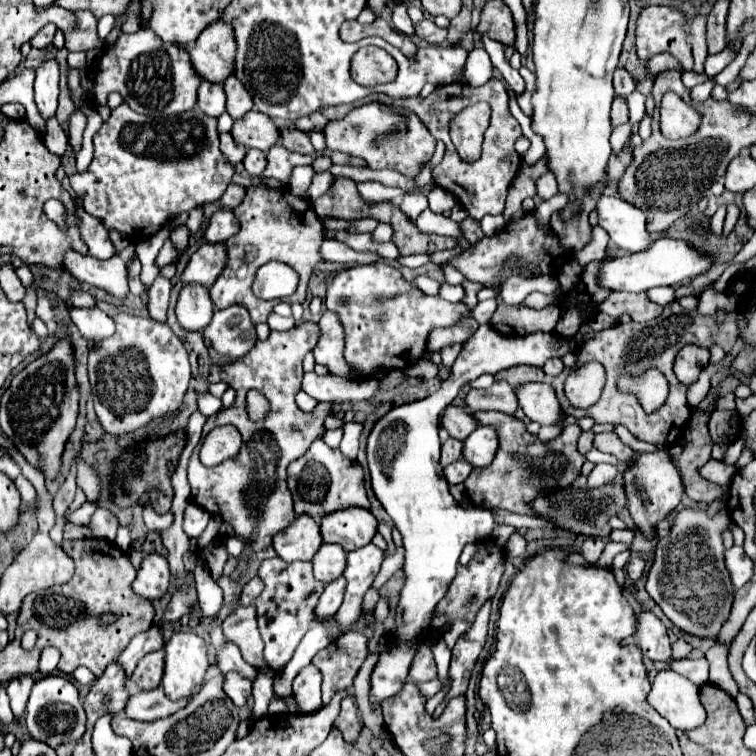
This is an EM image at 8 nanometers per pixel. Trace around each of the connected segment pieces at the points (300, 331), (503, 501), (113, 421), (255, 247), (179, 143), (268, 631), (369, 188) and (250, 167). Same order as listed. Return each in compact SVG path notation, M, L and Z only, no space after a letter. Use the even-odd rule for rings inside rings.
M303 322L289 332L271 332L271 336L265 342L259 340L253 346L247 358L241 358L231 366L211 366L209 380L229 384L231 388L235 388L237 398L231 408L223 408L217 414L209 416L203 436L215 426L233 424L239 430L243 444L235 458L229 458L213 468L207 468L199 462L199 446L195 446L187 466L187 480L191 486L193 502L203 506L207 512L219 514L223 522L231 524L235 536L247 540L243 552L249 556L271 546L273 536L285 530L295 520L295 512L291 510L291 492L287 488L285 468L293 460L301 458L311 446L311 442L323 438L325 434L323 420L327 416L327 410L331 410L331 402L317 406L317 410L309 414L301 412L295 404L295 394L299 392L303 378L301 360L309 350L313 350L317 338L317 324ZM249 390L261 392L271 404L271 410L263 418L263 422L251 422L247 416Z
M475 412L473 416L479 424L493 424L499 434L499 448L493 462L485 468L473 468L465 480L465 488L473 504L491 510L505 508L517 514L531 514L527 502L531 502L531 498L535 498L539 490L567 488L581 474L585 456L577 452L577 438L581 436L579 424L567 426L557 438L559 444L557 440L541 444L525 432L525 424L515 416L507 416L503 412Z
M119 312L113 316L115 332L93 344L87 370L95 398L95 412L105 432L125 434L157 416L175 412L183 404L191 378L187 350L165 322Z
M249 186L245 200L233 210L233 214L239 220L241 230L231 238L231 242L227 242L225 268L217 276L217 282L209 288L215 308L223 310L227 306L239 304L249 310L251 320L255 324L267 322L275 302L265 302L261 298L255 298L255 294L251 294L251 282L255 278L255 270L271 260L295 268L295 272L299 274L299 286L293 296L285 298L285 302L303 304L307 298L307 282L313 272L313 266L321 260L319 246L323 242L321 236L323 224L319 222L313 206L307 204L305 198L299 198L283 188L267 190L263 186Z
M125 102L117 108L111 110L111 116L103 122L101 130L93 136L94 156L87 172L83 174L73 174L69 176L69 182L71 182L71 188L77 192L77 194L83 194L85 196L85 206L87 206L87 212L89 214L95 214L97 218L101 218L101 222L105 222L107 228L115 228L119 230L131 244L133 242L139 242L141 238L147 238L155 232L159 232L159 228L169 222L171 218L179 216L179 212L189 212L193 210L195 206L203 206L207 202L213 202L213 200L219 200L227 188L227 184L231 182L231 176L235 174L235 168L227 162L227 158L223 158L221 150L219 150L219 136L217 136L217 120L215 118L207 118L199 108L195 110L189 110L189 112L183 112L183 114L177 114L177 116L169 116L169 118L151 118L151 116L143 116L143 114L137 114L133 112Z
M279 556L271 560L263 560L259 566L259 578L263 580L265 588L255 598L257 608L257 620L259 620L259 632L265 642L265 662L273 672L281 672L287 662L291 660L297 644L309 630L309 624L313 622L313 610L315 602L319 600L319 594L323 592L323 584L315 582L311 574L311 562L283 562Z
M361 182L361 184L357 184L357 190L359 190L361 198L369 204L391 202L397 196L403 196L403 192L399 188L389 188L389 186L383 186L379 182Z
M247 150L247 156L243 158L243 164L245 164L245 170L251 174L251 176L261 176L263 170L265 170L265 154L259 152L259 150Z

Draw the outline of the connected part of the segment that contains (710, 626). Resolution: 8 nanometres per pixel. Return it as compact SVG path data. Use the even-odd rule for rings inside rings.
M685 508L675 516L675 524L667 538L661 538L655 548L655 562L647 578L649 596L661 606L667 618L681 630L701 636L715 638L719 626L731 612L733 586L723 566L723 540L721 532L727 530L731 518L727 510L709 518L707 508Z

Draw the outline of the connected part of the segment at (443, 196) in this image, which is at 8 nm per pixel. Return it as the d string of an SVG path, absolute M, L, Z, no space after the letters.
M435 188L431 194L429 194L429 208L437 214L445 212L445 210L451 210L457 202L451 198L451 194L447 194L447 190L443 188Z

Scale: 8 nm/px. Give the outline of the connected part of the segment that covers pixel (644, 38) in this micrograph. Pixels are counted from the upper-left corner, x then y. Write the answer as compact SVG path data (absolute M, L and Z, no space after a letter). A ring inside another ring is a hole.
M645 6L635 30L638 58L647 60L658 53L671 52L679 58L683 70L693 70L685 22L685 12L675 6Z

